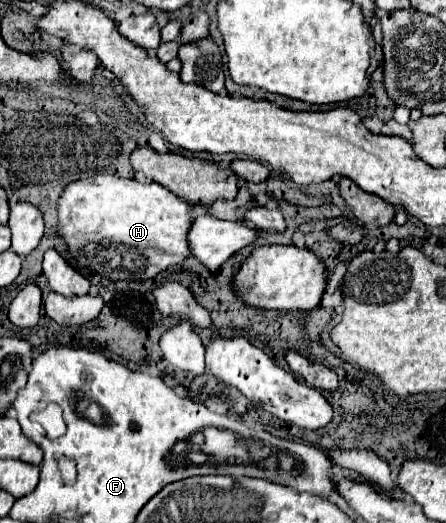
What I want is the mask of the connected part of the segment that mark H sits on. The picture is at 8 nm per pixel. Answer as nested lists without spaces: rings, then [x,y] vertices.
[[[97,174],[91,178],[75,180],[67,184],[57,200],[59,212],[59,236],[67,244],[69,256],[79,268],[101,274],[109,280],[151,280],[169,266],[181,264],[189,256],[187,232],[191,228],[191,218],[187,214],[189,204],[165,186],[157,182],[143,184],[135,178],[119,178],[111,174]]]

